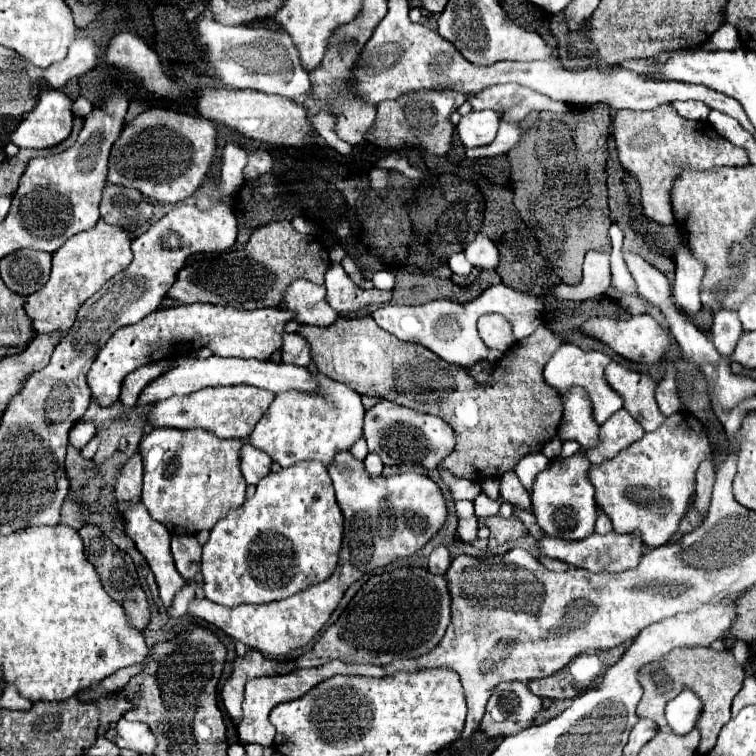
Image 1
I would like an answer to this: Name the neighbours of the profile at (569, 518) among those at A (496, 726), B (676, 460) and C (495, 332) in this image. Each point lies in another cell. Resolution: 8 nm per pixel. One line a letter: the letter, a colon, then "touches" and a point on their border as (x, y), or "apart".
A: apart
B: touches (593, 485)
C: apart

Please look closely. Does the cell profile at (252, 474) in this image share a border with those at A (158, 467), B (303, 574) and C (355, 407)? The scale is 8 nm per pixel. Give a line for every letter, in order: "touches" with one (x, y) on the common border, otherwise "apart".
A: touches (240, 464)
B: touches (263, 478)
C: touches (259, 449)

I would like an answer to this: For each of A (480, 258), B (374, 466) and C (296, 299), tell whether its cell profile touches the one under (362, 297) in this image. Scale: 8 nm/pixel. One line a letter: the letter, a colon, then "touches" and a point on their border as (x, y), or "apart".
A: apart
B: apart
C: touches (329, 302)

